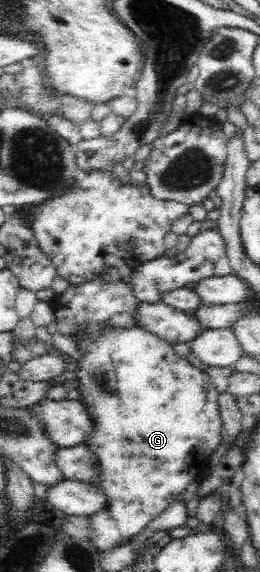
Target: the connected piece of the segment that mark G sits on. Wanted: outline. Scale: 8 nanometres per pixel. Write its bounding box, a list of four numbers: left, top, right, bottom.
[72,326,223,555]

